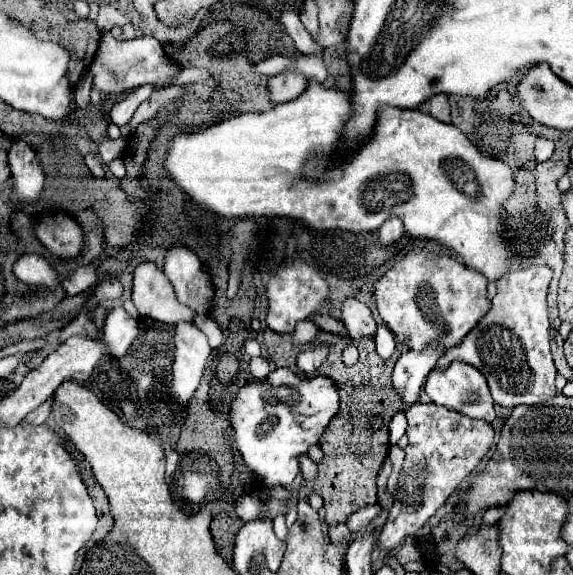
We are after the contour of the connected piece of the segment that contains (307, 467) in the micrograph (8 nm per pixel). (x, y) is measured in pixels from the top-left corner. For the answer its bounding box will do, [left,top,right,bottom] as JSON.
[301,455,317,481]

